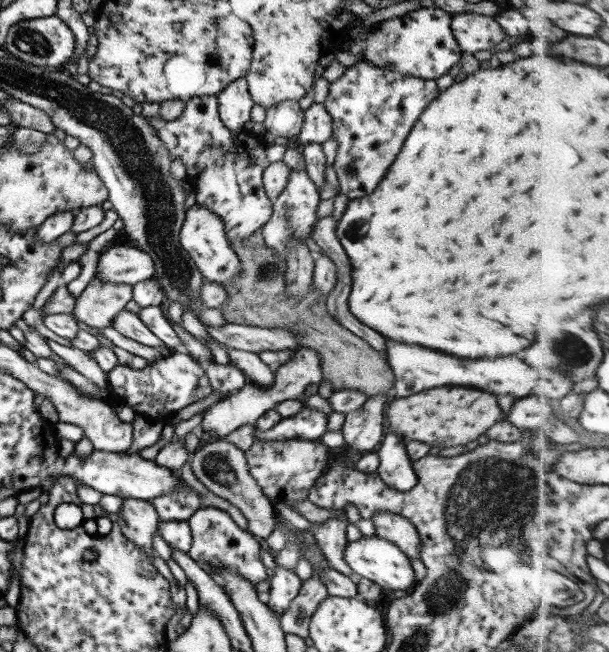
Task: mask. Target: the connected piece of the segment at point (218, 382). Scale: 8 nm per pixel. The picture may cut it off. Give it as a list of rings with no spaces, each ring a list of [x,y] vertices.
[[[214,361],[204,367],[210,387],[221,393],[238,391],[249,378],[233,363],[219,364]]]

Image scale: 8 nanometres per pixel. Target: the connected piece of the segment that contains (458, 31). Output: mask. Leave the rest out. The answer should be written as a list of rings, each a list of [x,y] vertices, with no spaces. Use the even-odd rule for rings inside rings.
[[[457,13],[451,14],[450,28],[461,52],[469,54],[479,50],[492,48],[503,39],[511,40],[497,24],[495,17],[483,14]]]

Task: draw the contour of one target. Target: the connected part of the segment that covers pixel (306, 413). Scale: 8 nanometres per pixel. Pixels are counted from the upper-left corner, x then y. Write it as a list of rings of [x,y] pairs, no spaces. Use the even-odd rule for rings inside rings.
[[[303,407],[297,414],[281,420],[261,432],[253,425],[253,439],[257,441],[317,440],[327,428],[327,415],[317,409]]]

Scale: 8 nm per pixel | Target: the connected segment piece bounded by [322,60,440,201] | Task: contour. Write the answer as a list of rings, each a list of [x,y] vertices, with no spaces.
[[[357,61],[346,67],[343,75],[329,83],[327,95],[322,104],[331,117],[331,132],[337,142],[337,151],[331,168],[335,171],[339,193],[347,199],[355,200],[370,194],[383,178],[387,167],[391,165],[405,137],[416,123],[417,117],[425,107],[439,94],[435,80],[409,76],[390,67],[379,67],[369,61]]]

